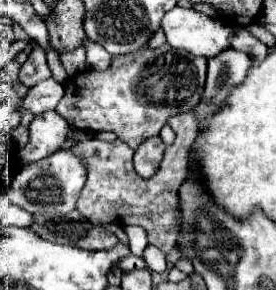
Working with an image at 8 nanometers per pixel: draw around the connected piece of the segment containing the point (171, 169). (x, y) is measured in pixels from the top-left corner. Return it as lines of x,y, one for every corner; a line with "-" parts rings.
180,113
172,115
168,125
176,131
176,141
172,147
164,151
162,165
158,173
150,179
140,179
132,167
134,149
130,149
124,141
102,141
102,139
86,139
76,141
70,151
86,163
88,179
78,199
78,211
90,219
92,223
116,223
116,225
140,225
148,231
148,241
168,253
176,245
176,221
178,221
178,187
186,179
186,157
188,149
196,139
196,119
194,115

